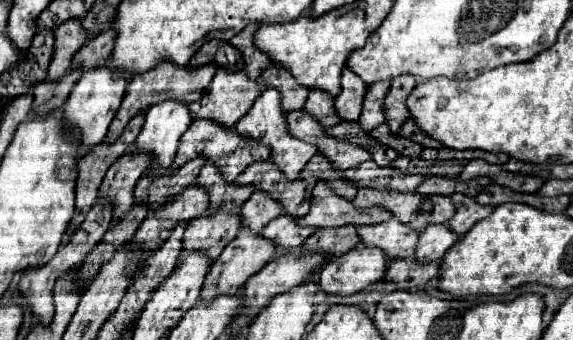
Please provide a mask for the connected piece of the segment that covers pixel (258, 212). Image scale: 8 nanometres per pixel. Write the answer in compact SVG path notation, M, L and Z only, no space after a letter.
M254 191L244 207L240 207L238 215L242 227L250 227L252 233L258 233L266 223L280 217L280 203L272 203L268 195L260 195L260 191Z

